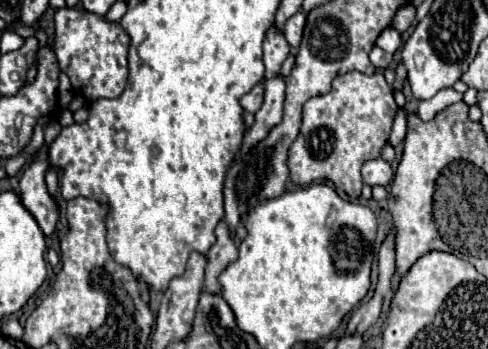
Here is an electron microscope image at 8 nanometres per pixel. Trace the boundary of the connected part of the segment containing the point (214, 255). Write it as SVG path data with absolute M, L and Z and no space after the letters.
M222 220L216 226L216 244L206 252L206 278L204 278L204 292L206 294L220 294L222 286L218 282L218 274L238 258L238 248L234 240L228 236L228 226Z

